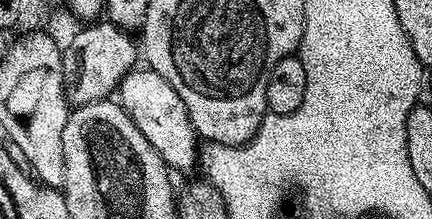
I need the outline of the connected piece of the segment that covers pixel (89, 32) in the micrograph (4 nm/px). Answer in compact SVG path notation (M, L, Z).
M96 20L81 26L84 27L69 40L68 46L66 42L62 50L64 92L73 107L107 99L111 95L108 93L119 87L138 62L138 42L132 39L135 37L129 31L107 20Z

